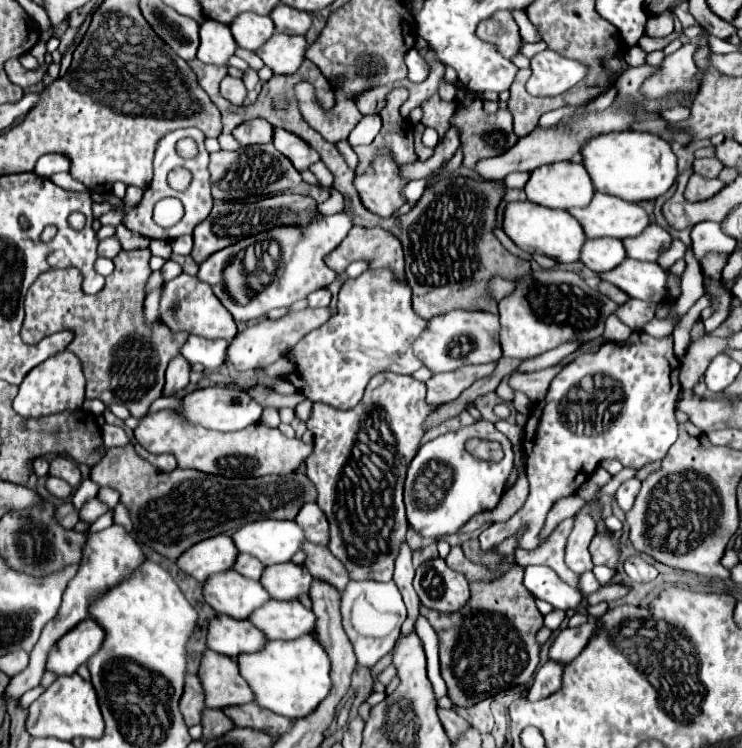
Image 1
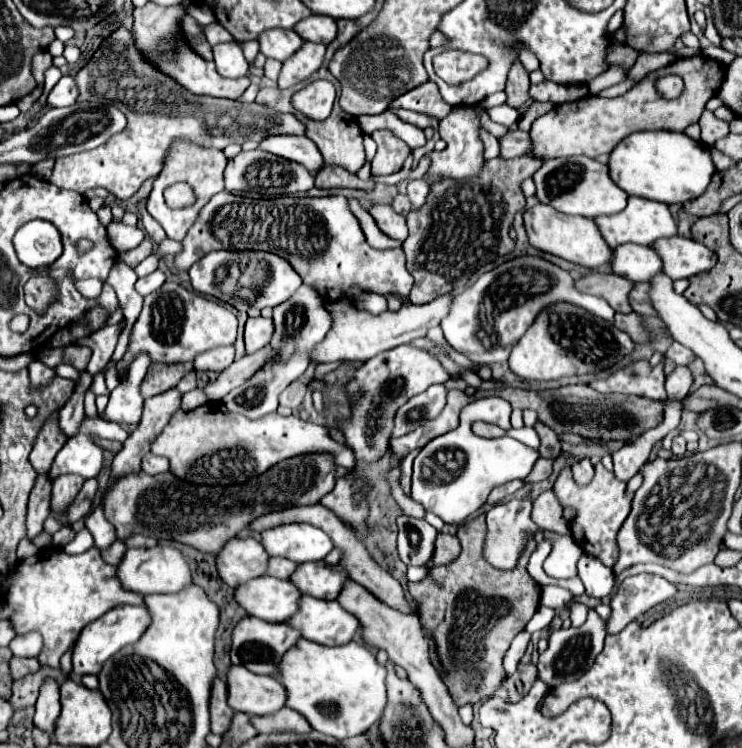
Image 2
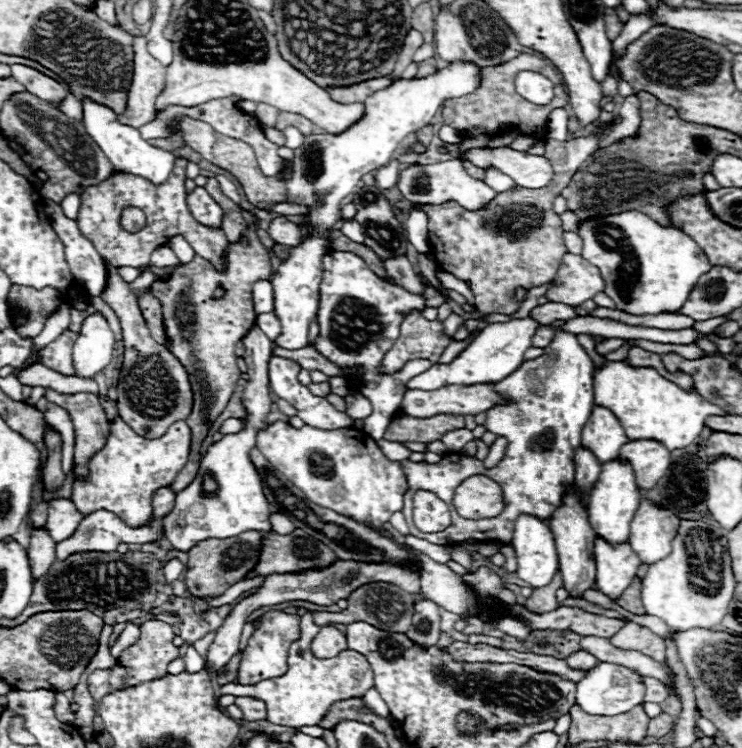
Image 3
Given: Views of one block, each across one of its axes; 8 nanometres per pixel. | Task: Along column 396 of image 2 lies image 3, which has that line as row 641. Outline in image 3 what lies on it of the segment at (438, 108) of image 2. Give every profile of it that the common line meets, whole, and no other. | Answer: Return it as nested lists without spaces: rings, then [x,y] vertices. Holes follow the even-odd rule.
[[[106,624],[102,628],[102,634],[100,634],[100,644],[98,644],[98,654],[90,660],[90,666],[86,670],[90,670],[90,674],[94,670],[110,670],[116,662],[116,658],[110,653],[110,648],[108,648],[108,640],[110,640],[110,634],[112,634],[112,626]]]

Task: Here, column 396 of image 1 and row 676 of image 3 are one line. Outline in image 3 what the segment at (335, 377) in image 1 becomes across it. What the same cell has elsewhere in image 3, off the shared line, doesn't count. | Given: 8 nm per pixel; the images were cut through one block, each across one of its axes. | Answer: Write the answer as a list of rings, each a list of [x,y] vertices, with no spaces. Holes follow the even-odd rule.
[[[307,611],[300,620],[302,636],[296,640],[288,650],[288,672],[272,678],[262,680],[254,686],[240,686],[240,684],[224,684],[218,688],[220,696],[232,694],[232,696],[254,696],[266,702],[268,706],[268,720],[272,724],[280,726],[314,726],[322,720],[322,716],[328,712],[328,708],[346,698],[362,698],[366,690],[374,686],[374,674],[368,660],[354,652],[344,650],[342,652],[342,664],[324,664],[324,660],[318,660],[310,652],[310,640],[320,631],[321,627],[314,624],[312,613]]]

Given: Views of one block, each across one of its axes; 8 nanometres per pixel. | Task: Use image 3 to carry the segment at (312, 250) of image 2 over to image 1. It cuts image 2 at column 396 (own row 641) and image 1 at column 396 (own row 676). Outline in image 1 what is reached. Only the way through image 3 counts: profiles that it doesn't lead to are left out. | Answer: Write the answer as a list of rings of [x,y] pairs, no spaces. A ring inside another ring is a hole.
[[[354,226],[342,244],[328,254],[326,264],[342,274],[356,260],[372,260],[372,268],[390,268],[398,278],[404,278],[402,246],[388,230]]]

